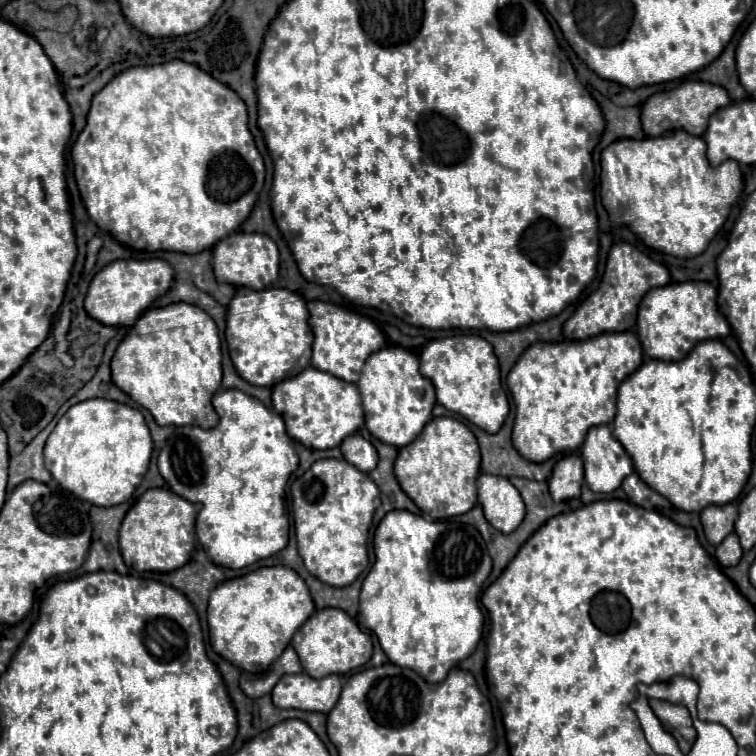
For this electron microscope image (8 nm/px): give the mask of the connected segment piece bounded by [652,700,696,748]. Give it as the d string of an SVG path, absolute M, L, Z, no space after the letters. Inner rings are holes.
M658 700L652 702L652 708L654 708L654 712L658 714L658 718L662 720L662 724L678 738L680 746L682 746L682 748L690 748L696 732L694 732L694 728L692 728L688 710L682 708L682 706L674 708L672 704L668 704L668 702L658 702Z

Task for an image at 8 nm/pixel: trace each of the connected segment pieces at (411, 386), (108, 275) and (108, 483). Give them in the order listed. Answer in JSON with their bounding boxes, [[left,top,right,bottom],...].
[[358,346,436,448],[84,260,174,326],[44,398,152,506]]

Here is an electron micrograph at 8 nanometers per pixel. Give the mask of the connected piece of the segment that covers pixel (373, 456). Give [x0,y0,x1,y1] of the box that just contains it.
[340,434,378,472]

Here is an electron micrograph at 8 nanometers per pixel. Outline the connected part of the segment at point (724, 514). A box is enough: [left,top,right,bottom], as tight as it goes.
[700,502,738,544]

